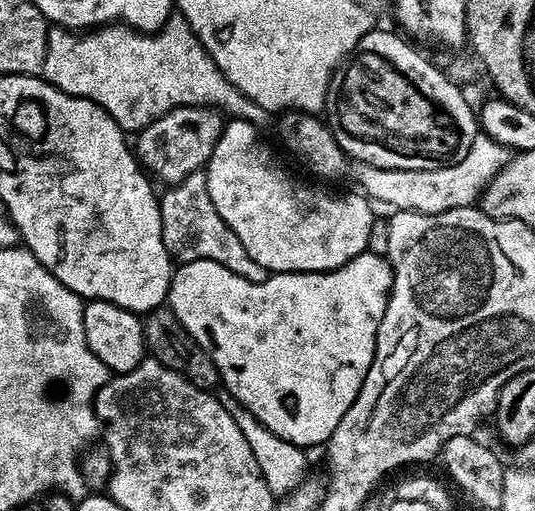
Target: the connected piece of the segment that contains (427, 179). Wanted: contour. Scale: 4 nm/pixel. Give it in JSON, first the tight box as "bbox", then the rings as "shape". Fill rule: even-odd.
{"bbox":[351,135,510,213],"shape":[[[479,135],[471,143],[471,151],[459,163],[438,169],[384,169],[364,163],[352,166],[351,177],[361,186],[360,192],[374,202],[394,205],[394,210],[415,211],[416,213],[442,213],[464,205],[476,206],[489,182],[510,161],[510,150],[495,139]]]}

